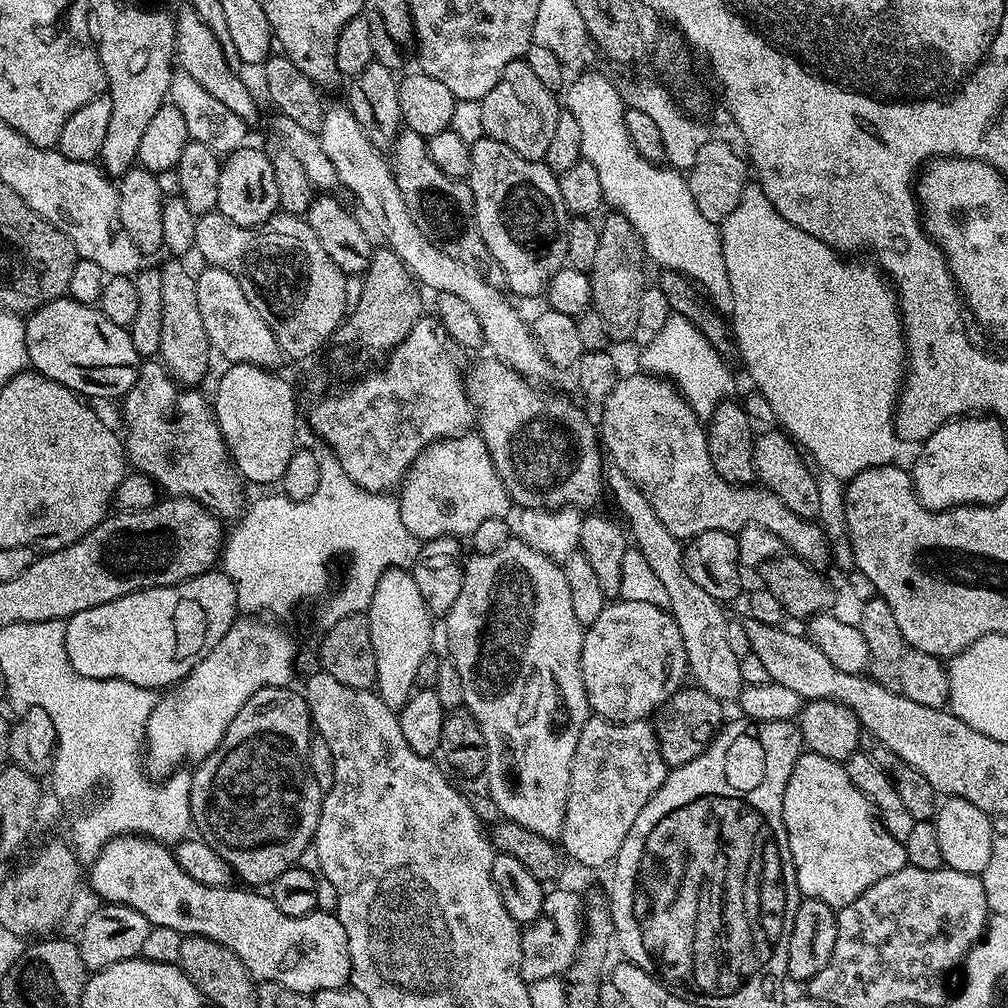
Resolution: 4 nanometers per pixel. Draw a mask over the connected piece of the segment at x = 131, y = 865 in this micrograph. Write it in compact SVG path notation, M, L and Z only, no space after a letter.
M133 834L131 836L115 836L112 841L110 841L109 844L106 845L98 855L96 855L96 860L90 865L89 872L92 873L90 873L89 876L87 873L87 883L101 901L109 904L125 904L134 910L138 910L138 914L142 914L153 926L170 926L170 930L178 930L183 937L205 936L214 942L218 942L222 946L226 946L230 950L234 950L234 954L238 954L238 958L242 962L242 966L246 966L248 973L250 973L257 981L274 982L278 986L286 986L290 990L315 994L322 990L343 988L352 979L350 946L348 945L348 939L346 938L346 930L342 930L342 922L335 914L317 910L310 913L308 916L303 916L302 918L290 918L278 910L278 906L273 902L271 895L264 893L263 896L263 894L260 893L263 891L249 890L244 886L225 886L222 888L215 888L214 886L206 886L202 882L194 882L194 878L190 878L190 874L186 874L186 870L182 870L182 866L178 866L175 851L165 843L153 840L151 836L141 836L139 834Z

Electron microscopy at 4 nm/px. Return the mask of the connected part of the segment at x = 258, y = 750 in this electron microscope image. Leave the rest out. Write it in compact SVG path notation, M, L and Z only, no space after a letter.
M291 687L258 690L258 694L254 694L254 698L250 698L250 702L246 702L246 706L242 706L242 710L238 710L238 714L234 714L234 722L230 722L230 726L226 730L220 745L206 759L199 761L195 765L196 773L193 771L190 776L192 828L195 831L200 831L197 832L199 839L205 840L210 846L210 850L214 850L230 865L235 879L248 886L271 885L272 881L278 878L278 874L282 874L287 868L297 867L301 863L300 855L307 848L309 851L310 845L313 843L316 827L318 826L318 818L320 817L320 808L324 805L324 798L318 782L314 782L314 778L308 775L308 751L314 735L312 715L308 709L307 699L299 691L296 691L297 693L292 691Z

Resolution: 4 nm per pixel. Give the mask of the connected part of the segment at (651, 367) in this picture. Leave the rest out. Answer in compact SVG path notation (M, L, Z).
M669 316L666 326L658 333L654 342L643 345L640 351L641 373L659 376L673 384L684 395L684 401L701 418L711 416L708 410L708 392L720 392L727 401L732 396L732 372L727 368L725 357L716 352L714 346L694 326L682 316Z

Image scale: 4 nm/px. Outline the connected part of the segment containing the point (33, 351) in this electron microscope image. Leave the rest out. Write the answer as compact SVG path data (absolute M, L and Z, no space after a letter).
M71 298L51 300L27 317L24 329L28 364L41 376L65 384L81 397L122 398L138 378L142 358L134 350L128 328L110 322L99 307L80 304Z

